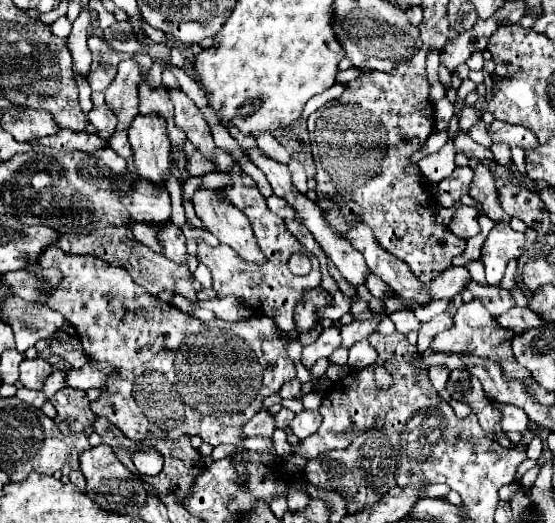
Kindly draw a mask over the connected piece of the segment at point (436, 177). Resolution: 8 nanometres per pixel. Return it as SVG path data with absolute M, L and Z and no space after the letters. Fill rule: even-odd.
M456 135L448 137L446 145L440 151L436 151L432 155L426 155L418 163L420 171L424 173L424 177L430 183L440 183L444 177L452 175L452 171L454 171L454 139L456 139Z

